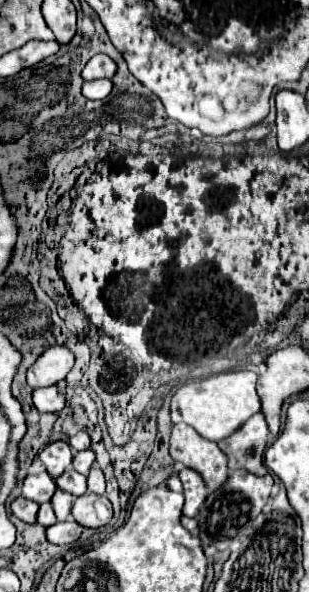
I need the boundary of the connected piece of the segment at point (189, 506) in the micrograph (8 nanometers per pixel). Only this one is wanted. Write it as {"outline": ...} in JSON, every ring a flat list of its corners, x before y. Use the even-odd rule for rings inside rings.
{"outline":[[190,468,180,470,178,476,180,476,182,484,184,484,184,498,186,498,182,512,184,512,184,516,196,516,198,510,200,510,200,506,202,506,202,502,208,496,206,484,204,484,202,476,198,472,190,470]]}

